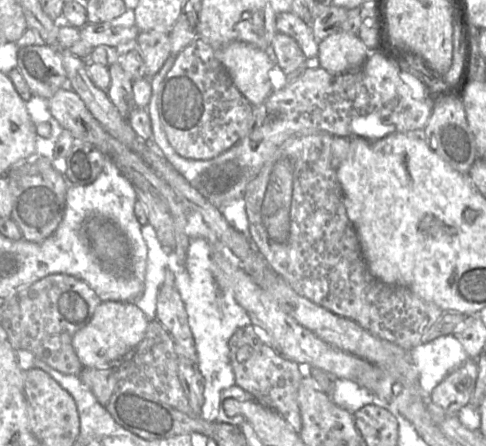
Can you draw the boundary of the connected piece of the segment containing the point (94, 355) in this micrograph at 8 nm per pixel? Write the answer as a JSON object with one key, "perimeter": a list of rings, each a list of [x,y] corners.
{"perimeter":[[[102,301],[90,322],[74,334],[72,346],[83,367],[105,367],[129,356],[144,338],[148,324],[148,319],[136,304]]]}

